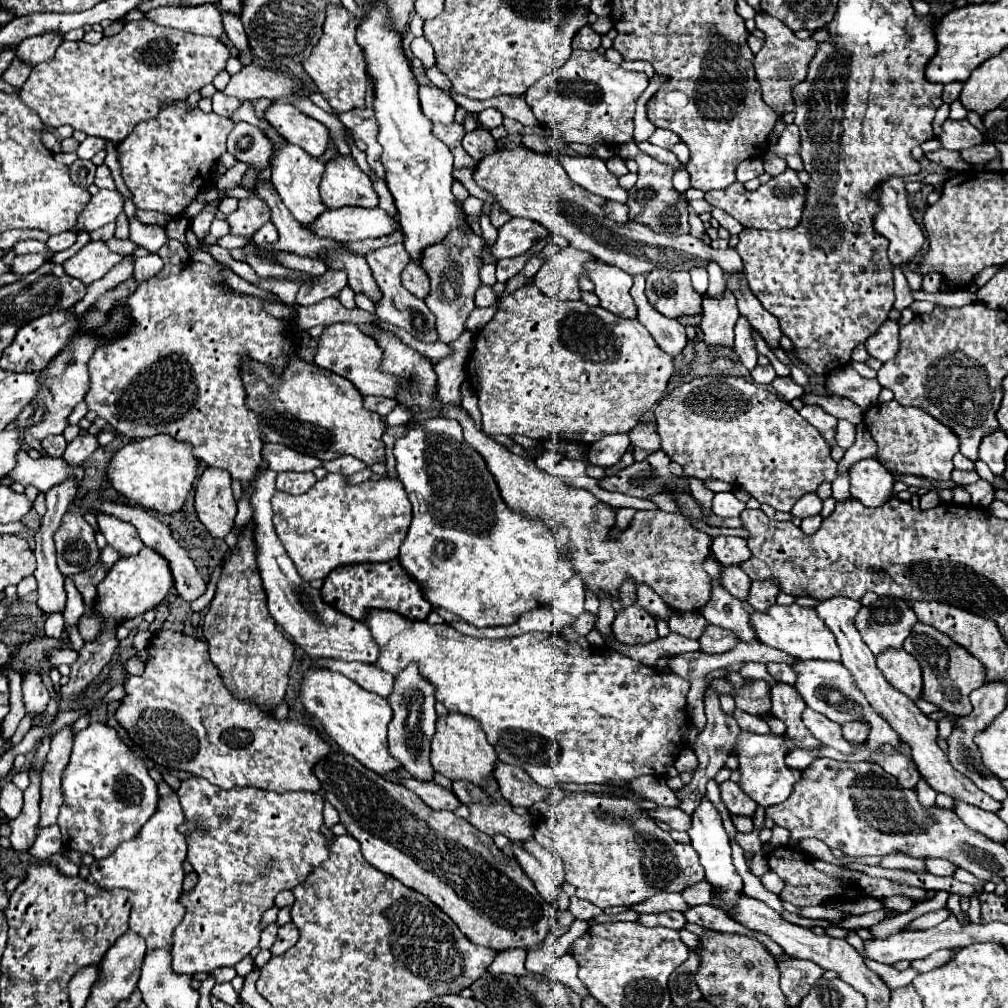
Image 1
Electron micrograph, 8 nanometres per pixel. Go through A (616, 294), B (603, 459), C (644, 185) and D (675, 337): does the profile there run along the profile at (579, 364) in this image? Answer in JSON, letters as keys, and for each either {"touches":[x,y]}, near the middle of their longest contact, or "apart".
{"A":{"touches":[615,314]},"B":{"touches":[606,435]},"C":"apart","D":{"touches":[654,339]}}

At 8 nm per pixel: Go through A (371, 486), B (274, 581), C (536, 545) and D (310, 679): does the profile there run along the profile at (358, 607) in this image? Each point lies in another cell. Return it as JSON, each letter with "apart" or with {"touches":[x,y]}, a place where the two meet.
{"A":{"touches":[359,563]},"B":{"touches":[337,610]},"C":{"touches":[414,582]},"D":"apart"}

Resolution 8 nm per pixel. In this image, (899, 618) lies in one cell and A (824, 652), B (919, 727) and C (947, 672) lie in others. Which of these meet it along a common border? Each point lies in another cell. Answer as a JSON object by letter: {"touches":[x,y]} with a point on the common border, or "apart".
{"A":"apart","B":{"touches":[860,635]},"C":{"touches":[909,634]}}

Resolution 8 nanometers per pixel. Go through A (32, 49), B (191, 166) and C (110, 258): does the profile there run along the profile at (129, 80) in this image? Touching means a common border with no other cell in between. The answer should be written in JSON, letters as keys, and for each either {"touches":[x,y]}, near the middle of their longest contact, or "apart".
{"A":{"touches":[51,58]},"B":{"touches":[151,118]},"C":"apart"}

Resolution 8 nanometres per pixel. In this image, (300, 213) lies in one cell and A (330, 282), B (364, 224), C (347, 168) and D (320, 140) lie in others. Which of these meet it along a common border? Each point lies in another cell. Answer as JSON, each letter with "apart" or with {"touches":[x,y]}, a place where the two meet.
{"A":"apart","B":{"touches":[318,217]},"C":{"touches":[319,190]},"D":{"touches":[302,149]}}

